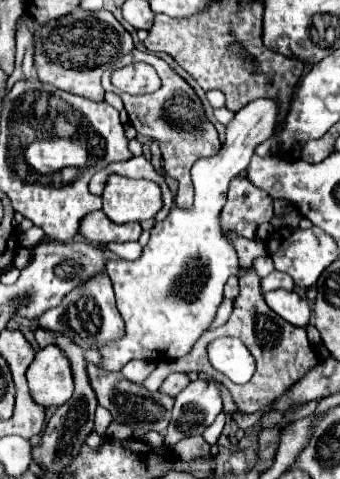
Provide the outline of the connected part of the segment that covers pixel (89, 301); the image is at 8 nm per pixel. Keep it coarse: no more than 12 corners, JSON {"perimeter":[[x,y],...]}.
{"perimeter":[[109,276],[39,318],[83,350],[125,336]]}

